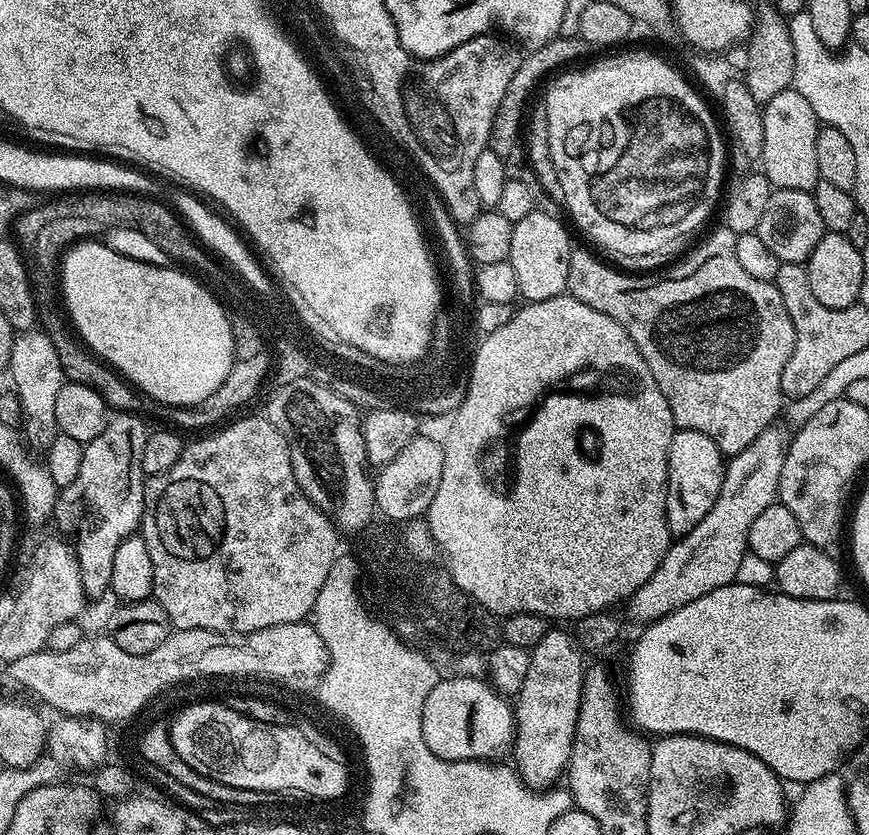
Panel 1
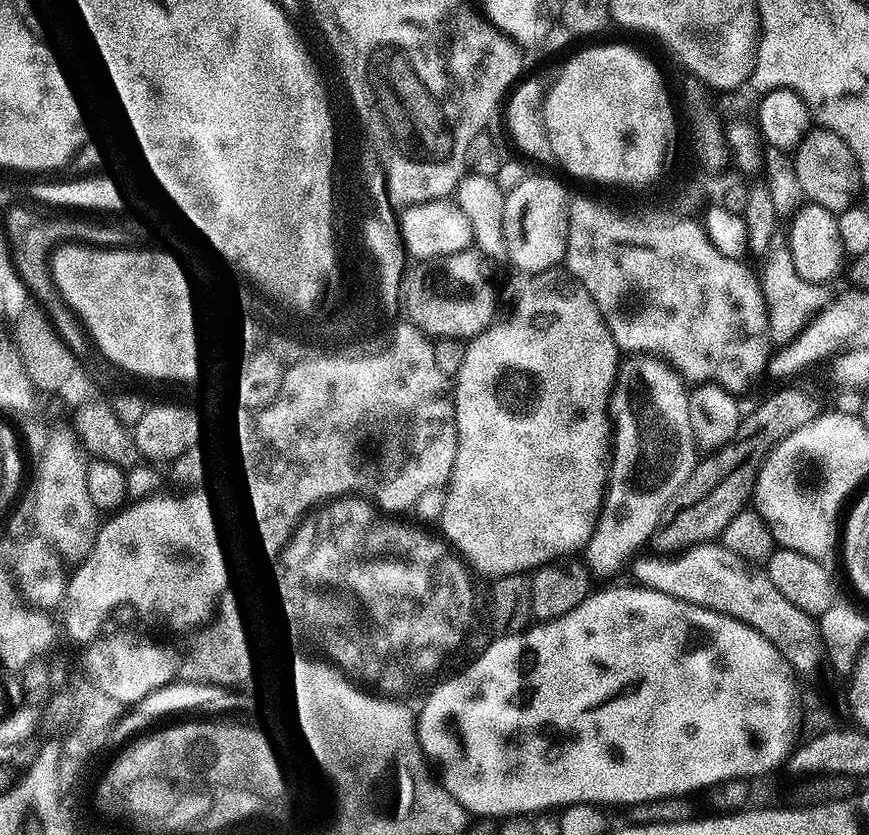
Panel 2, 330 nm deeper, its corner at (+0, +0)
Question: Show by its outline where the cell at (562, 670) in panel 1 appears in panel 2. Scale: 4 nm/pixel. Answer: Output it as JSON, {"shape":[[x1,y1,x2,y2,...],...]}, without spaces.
{"shape":[[634,352,620,361,616,384,612,388,612,400,608,403,608,414,613,430,610,437,610,463,608,483,604,489,604,503,600,506,600,517,596,529,586,545,586,563,593,577,608,582,611,576,629,567,630,561,641,551,644,543,651,541,660,529,672,499,683,486,698,463,698,449,694,426,690,424,689,385,679,376,672,365,650,352]]}

